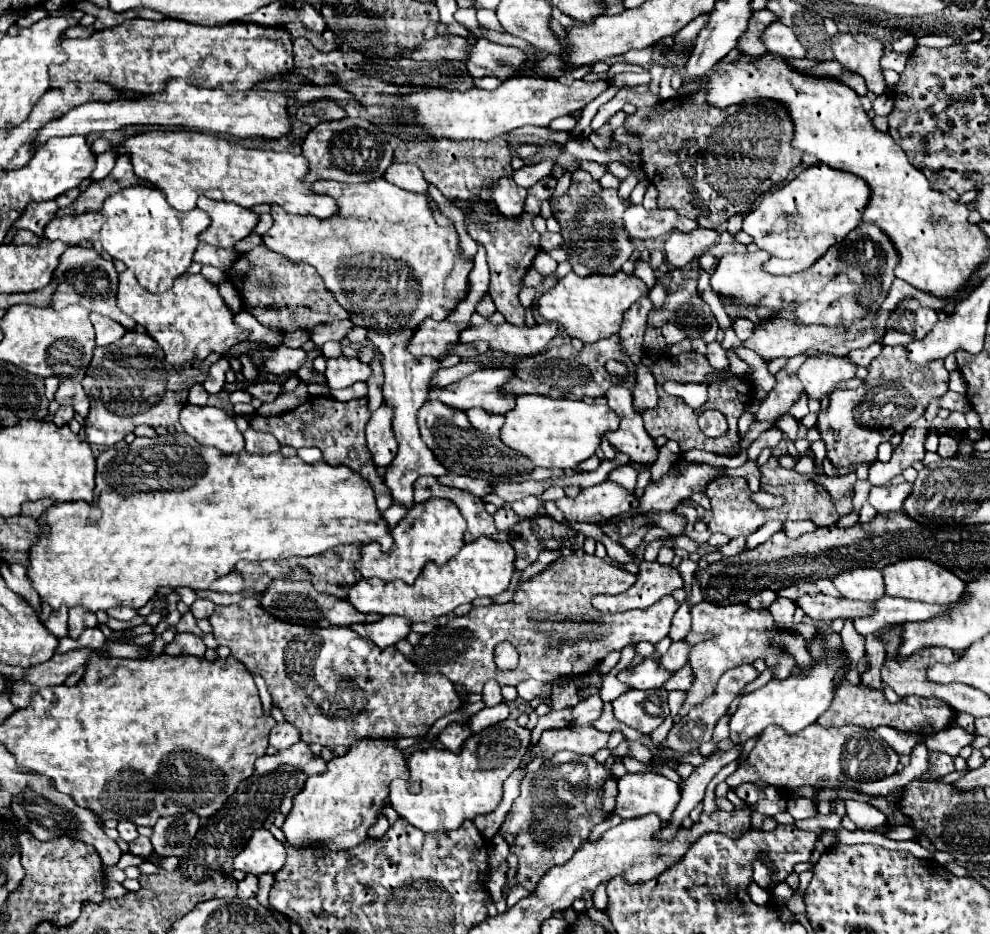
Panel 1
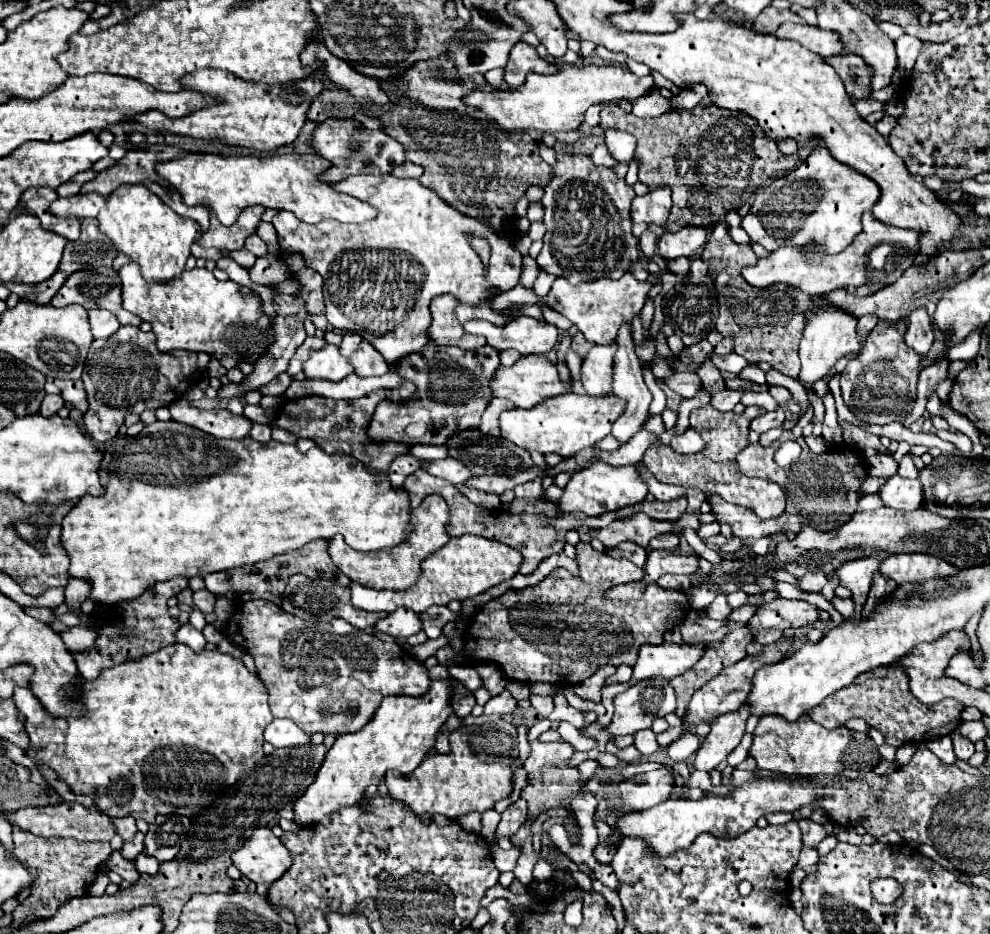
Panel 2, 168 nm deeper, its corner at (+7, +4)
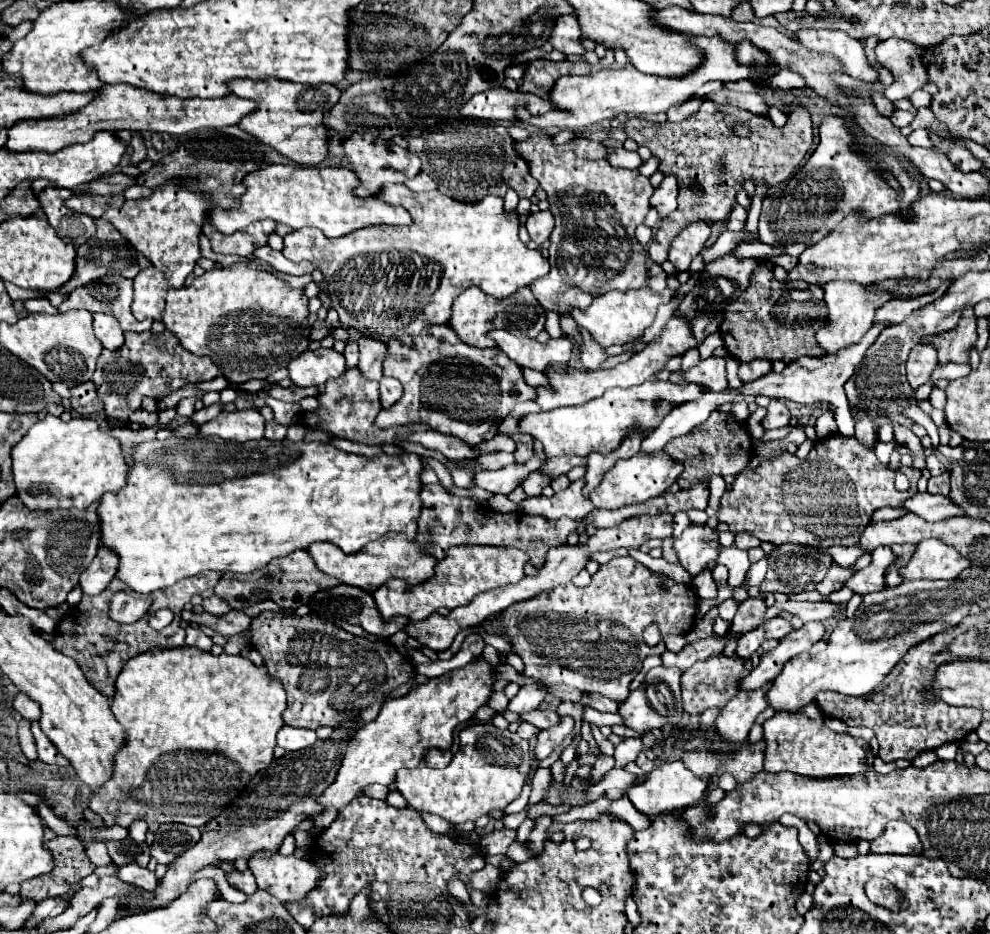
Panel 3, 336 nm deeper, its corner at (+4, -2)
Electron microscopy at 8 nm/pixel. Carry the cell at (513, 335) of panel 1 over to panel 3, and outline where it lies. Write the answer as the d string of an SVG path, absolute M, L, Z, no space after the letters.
M491 330L487 336L493 338L497 342L497 348L501 348L513 362L539 372L545 372L549 364L567 366L573 352L573 344L565 336L549 340L545 344L529 336L515 336L509 330Z

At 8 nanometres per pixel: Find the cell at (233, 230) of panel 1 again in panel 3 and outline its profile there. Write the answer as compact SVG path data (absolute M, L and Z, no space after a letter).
M273 220L253 222L247 228L237 230L237 234L231 234L231 236L225 236L225 234L217 232L211 224L207 224L203 228L205 228L205 234L211 240L213 252L239 254L239 256L247 256L249 258L257 246L265 246L267 244L267 236L275 230L275 222Z

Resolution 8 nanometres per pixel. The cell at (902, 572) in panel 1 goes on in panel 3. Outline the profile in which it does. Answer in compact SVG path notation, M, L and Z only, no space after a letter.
M923 540L899 574L903 580L953 580L967 566L969 560L951 546L937 540Z

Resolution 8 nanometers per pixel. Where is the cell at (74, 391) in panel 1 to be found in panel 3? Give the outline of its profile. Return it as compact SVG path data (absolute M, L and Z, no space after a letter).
M91 382L71 388L71 406L81 416L97 416L103 410L103 406L95 394L95 386Z

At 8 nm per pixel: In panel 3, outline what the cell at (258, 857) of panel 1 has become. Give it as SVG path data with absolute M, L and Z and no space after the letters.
M279 852L269 858L251 858L249 870L257 880L257 886L271 892L281 902L301 900L315 888L317 878L321 878L321 870L317 870L311 860L297 858L295 854L283 856Z

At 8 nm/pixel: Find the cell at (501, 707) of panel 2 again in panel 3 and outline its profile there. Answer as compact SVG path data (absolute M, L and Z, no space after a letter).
M541 684L523 686L523 688L519 690L519 694L509 702L507 710L509 710L509 712L515 712L515 714L531 712L531 710L535 710L535 708L543 702L545 696L547 696L547 690L545 690L545 686L541 686Z

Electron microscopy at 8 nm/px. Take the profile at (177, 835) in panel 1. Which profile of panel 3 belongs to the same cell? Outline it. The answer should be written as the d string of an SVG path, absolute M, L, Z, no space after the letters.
M163 824L155 832L155 842L151 844L151 862L147 868L155 870L157 864L171 864L185 846L197 842L199 838L199 828L191 828L185 824Z

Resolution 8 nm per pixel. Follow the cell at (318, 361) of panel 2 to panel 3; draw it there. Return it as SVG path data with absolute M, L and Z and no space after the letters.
M317 348L307 350L299 358L289 362L289 378L295 386L317 386L323 388L329 378L341 378L347 370L345 356L337 350Z

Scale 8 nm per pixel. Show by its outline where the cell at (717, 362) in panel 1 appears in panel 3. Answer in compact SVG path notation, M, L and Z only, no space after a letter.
M751 360L751 362L745 362L745 364L739 364L739 378L743 382L751 382L751 380L765 376L769 370L771 370L771 362Z

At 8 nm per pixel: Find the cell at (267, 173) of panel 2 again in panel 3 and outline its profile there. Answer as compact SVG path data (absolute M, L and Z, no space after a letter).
M271 164L263 166L241 182L245 186L245 194L239 196L237 206L231 210L211 210L209 222L217 226L223 234L233 234L245 228L251 222L271 218L275 222L283 222L291 228L315 226L323 230L329 238L345 236L353 230L377 224L409 224L411 216L405 208L385 204L375 198L359 198L353 194L353 188L359 184L357 176L349 168L337 166L297 166L297 164Z

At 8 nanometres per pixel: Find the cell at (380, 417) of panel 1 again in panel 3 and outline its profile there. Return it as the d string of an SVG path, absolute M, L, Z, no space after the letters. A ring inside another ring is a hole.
M435 326L435 332L419 334L417 338L397 338L393 346L387 346L389 358L385 358L385 376L393 376L403 382L403 396L399 402L395 402L389 410L381 410L375 426L379 428L391 428L391 426L407 426L407 424L425 424L431 430L437 430L445 436L459 438L465 444L479 444L487 438L493 438L497 432L497 426L501 418L505 418L515 402L521 400L533 400L533 388L525 384L521 376L521 368L505 358L501 350L497 348L485 348L477 350L471 346L465 346L447 326ZM501 394L507 394L505 400L501 400Z

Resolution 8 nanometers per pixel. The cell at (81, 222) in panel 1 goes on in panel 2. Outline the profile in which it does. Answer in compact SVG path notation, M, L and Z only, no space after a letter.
M96 192L76 194L69 198L57 198L50 205L51 212L58 217L76 216L81 222L96 218L106 198Z

